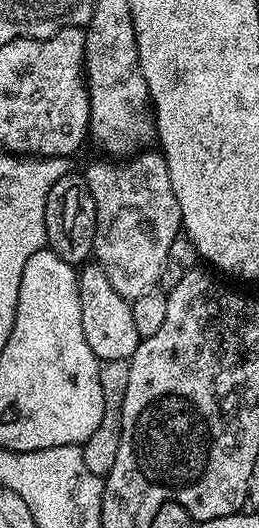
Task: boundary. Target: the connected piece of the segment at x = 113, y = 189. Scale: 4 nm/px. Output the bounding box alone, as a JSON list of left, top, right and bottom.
[82,149,182,300]

